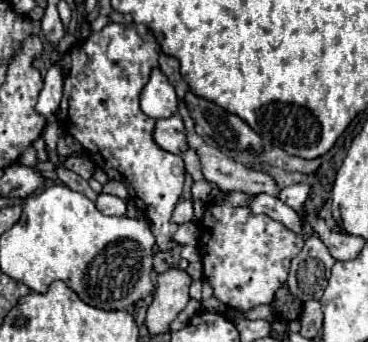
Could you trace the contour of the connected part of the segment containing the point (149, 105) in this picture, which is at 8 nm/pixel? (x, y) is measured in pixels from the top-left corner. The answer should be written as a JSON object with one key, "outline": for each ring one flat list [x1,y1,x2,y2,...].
{"outline":[[160,68,152,70,148,84,142,88,140,110,154,120,168,118,178,112,178,98,176,98,174,86,160,72]]}

